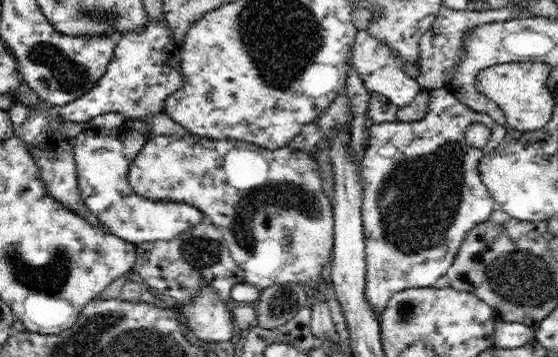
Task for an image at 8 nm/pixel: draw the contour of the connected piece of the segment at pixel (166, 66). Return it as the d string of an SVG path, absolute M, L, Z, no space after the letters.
M166 19L148 20L141 31L138 29L122 33L116 41L114 56L96 86L82 98L59 107L64 121L86 122L108 112L118 112L127 121L143 121L150 116L164 114L166 98L182 88L182 45L174 39Z

